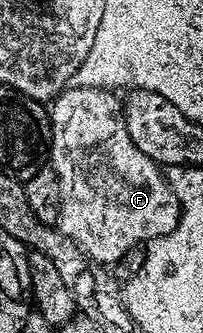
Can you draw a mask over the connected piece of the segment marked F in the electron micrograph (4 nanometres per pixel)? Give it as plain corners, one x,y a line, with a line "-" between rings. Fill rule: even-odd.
68,87
49,105
51,144
49,167
55,173
58,192
63,202
57,205
57,228
77,246
84,258
92,257
99,267
111,267
134,245
142,246
161,235
169,235
179,222
179,200
167,182
164,170
145,151
137,151
137,143
129,139
123,101
106,88
75,89

